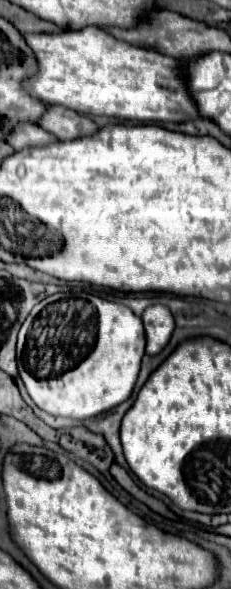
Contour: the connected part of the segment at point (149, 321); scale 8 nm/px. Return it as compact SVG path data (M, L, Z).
M157 304L157 306L149 306L143 312L141 320L145 326L145 334L147 334L147 354L155 356L167 346L173 334L173 328L175 328L173 314L169 312L167 306Z

